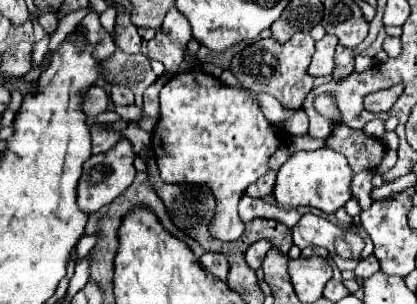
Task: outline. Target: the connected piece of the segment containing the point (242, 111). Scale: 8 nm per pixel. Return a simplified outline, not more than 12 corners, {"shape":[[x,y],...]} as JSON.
{"shape":[[203,71],[159,93],[165,183],[209,185],[211,235],[291,155],[243,89]]}

